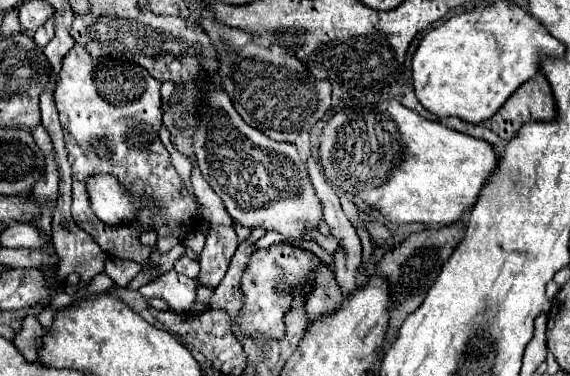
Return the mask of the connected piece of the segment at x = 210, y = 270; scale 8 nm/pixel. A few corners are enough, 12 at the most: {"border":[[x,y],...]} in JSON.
{"border":[[192,168],[192,188],[210,222],[198,284],[214,288],[238,240],[220,198]]}

